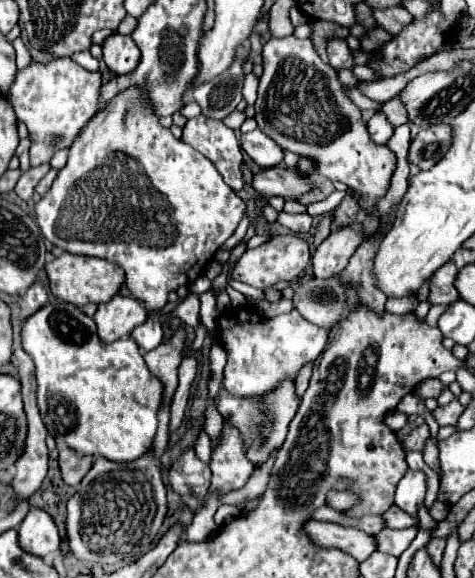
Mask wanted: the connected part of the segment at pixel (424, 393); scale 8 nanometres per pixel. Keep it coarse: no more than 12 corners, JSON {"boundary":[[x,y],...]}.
{"boundary":[[430,378],[417,385],[421,399],[439,399],[443,383]]}

